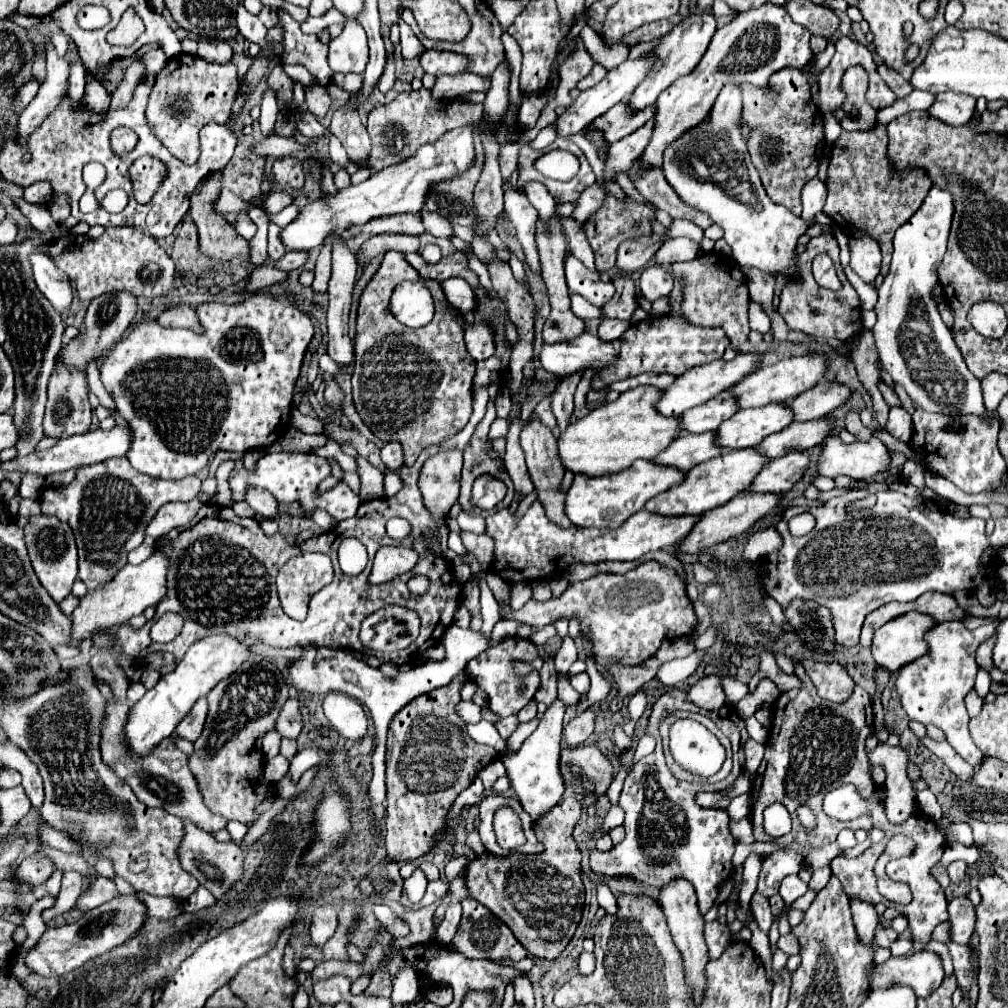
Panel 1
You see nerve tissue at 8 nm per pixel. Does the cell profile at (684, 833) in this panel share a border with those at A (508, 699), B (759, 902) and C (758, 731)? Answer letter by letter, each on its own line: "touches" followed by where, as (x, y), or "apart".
A: apart
B: apart
C: touches (745, 727)

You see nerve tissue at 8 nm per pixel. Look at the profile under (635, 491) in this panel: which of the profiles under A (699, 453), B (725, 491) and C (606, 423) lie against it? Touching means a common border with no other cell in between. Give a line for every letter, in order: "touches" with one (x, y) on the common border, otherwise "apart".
A: touches (670, 465)
B: touches (666, 490)
C: touches (616, 472)

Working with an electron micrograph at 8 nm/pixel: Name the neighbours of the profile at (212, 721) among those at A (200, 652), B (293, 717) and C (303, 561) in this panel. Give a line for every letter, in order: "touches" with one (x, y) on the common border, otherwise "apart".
A: touches (230, 674)
B: touches (279, 711)
C: apart

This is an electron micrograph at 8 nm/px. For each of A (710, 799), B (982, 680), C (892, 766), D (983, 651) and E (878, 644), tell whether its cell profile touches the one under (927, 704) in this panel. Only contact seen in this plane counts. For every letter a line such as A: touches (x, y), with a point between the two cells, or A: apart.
A: apart
B: touches (975, 677)
C: apart
D: touches (978, 646)
E: touches (921, 655)

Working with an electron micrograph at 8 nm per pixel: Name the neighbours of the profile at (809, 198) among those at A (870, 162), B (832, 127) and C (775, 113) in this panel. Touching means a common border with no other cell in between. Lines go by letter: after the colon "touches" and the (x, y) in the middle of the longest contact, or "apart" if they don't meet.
A: touches (826, 197)
B: apart
C: touches (801, 193)

